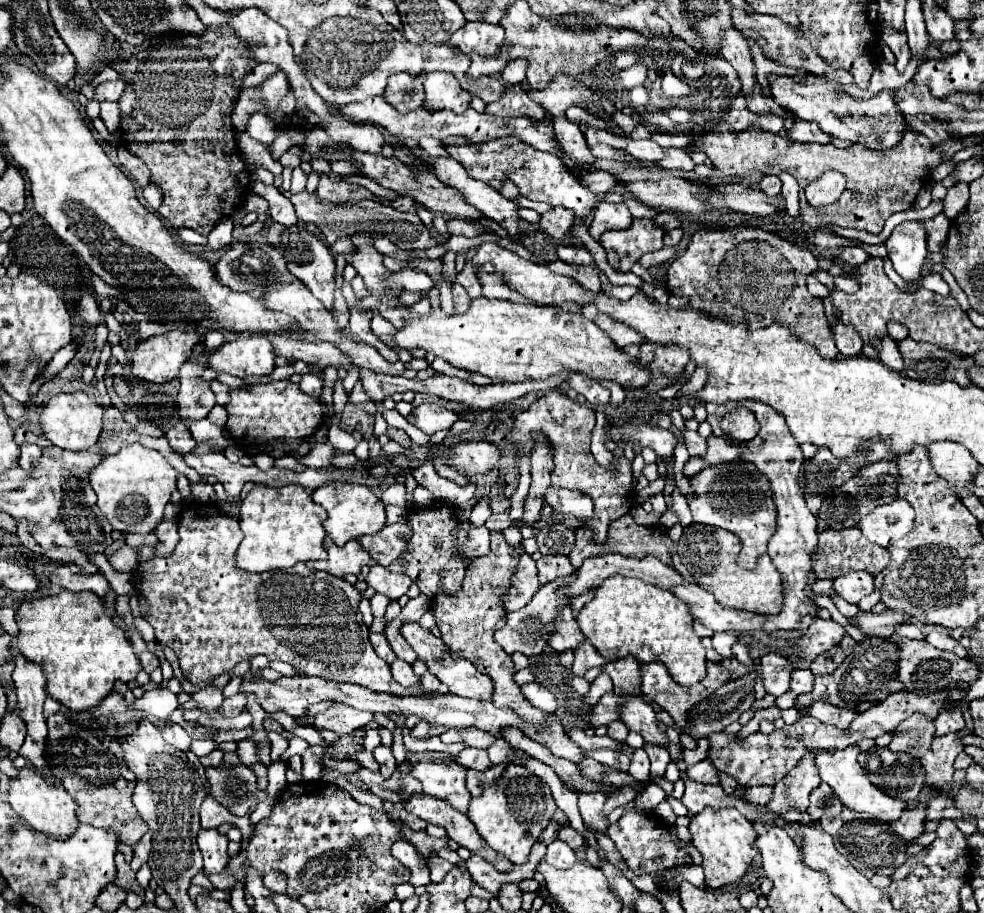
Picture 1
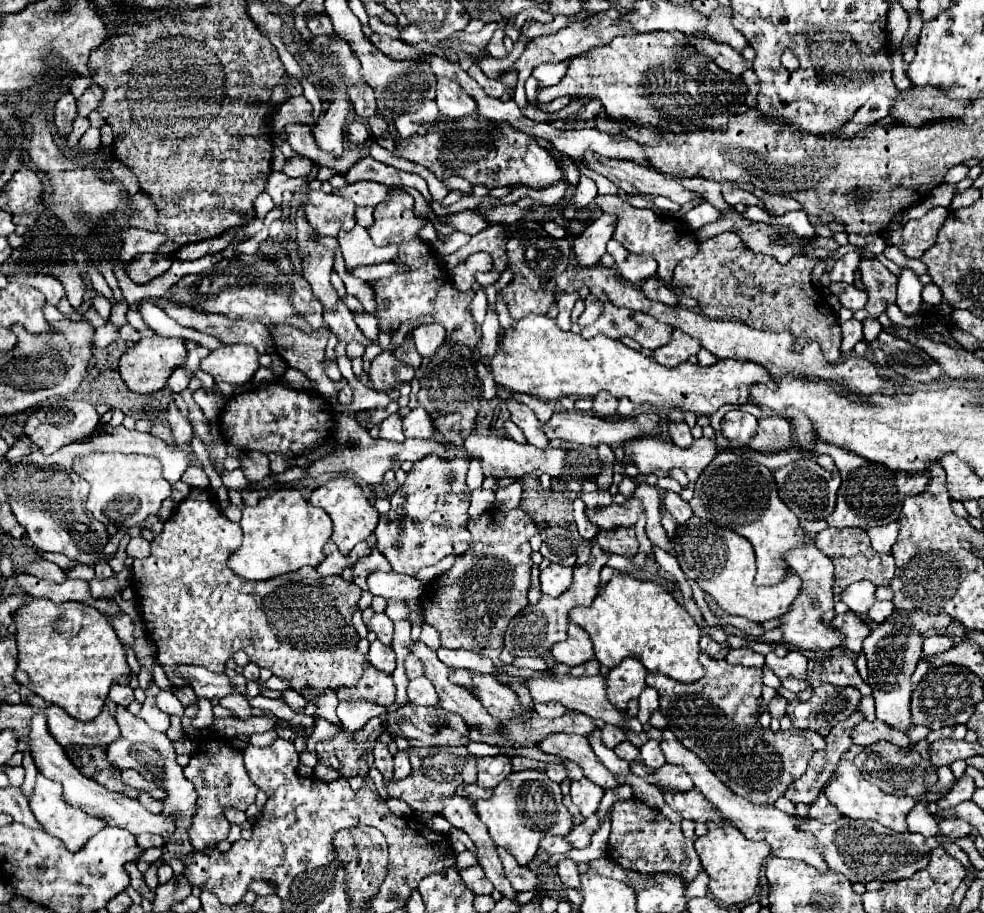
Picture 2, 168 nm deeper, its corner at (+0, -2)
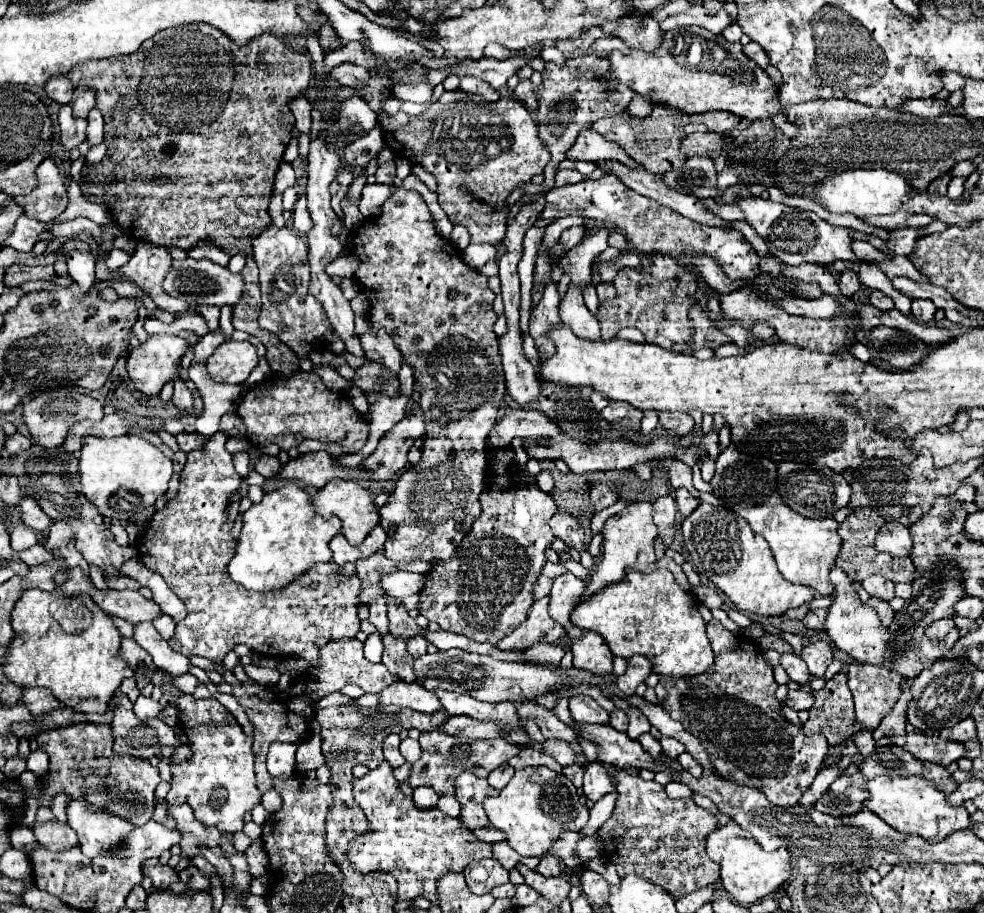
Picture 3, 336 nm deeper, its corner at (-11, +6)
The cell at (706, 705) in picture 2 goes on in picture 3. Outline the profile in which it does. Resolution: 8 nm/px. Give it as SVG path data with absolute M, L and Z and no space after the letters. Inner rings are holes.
M715 619L707 625L707 637L715 657L711 671L705 671L697 677L661 677L659 685L655 687L661 705L669 711L671 719L683 723L685 731L701 739L713 767L725 781L759 789L773 805L795 805L801 793L813 783L815 775L821 769L823 757L829 753L825 735L815 733L809 737L801 727L795 727L781 715L781 703L775 699L777 681L773 679L773 669L765 663L763 653L753 647L753 641L749 637L729 633Z

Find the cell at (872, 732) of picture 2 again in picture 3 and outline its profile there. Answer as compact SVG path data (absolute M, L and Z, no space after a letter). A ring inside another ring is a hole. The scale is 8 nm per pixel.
M907 733L903 737L889 737L891 743L895 745L903 745L907 747L913 755L917 755L917 759L923 761L933 761L939 765L951 765L953 761L957 761L959 757L965 757L967 749L963 743L959 741L947 741L935 735L923 735L923 733Z

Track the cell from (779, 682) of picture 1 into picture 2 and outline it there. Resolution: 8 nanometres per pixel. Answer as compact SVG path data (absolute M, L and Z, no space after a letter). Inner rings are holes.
M790 651L784 657L778 657L776 653L766 655L766 667L770 667L780 679L784 679L784 677L804 679L806 665L808 665L808 659L800 651Z

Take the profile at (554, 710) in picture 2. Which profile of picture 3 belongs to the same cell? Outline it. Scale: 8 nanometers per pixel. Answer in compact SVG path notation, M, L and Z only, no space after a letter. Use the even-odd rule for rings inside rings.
M573 695L569 699L569 711L577 723L609 723L609 713L603 711L589 695Z

